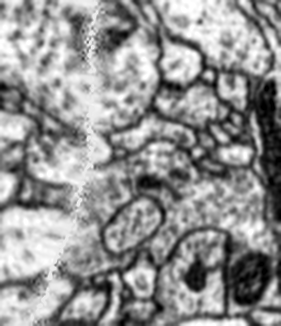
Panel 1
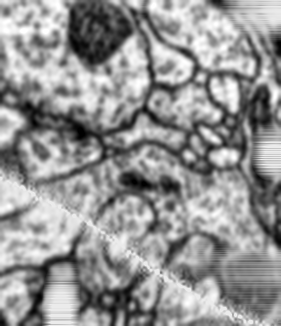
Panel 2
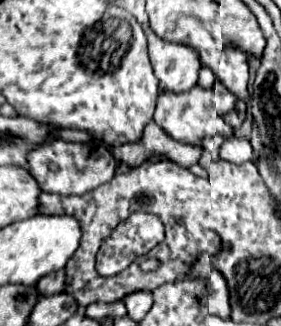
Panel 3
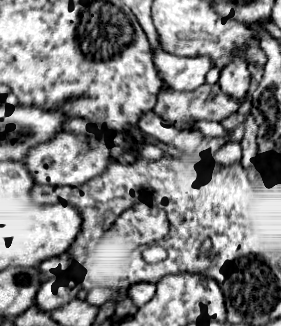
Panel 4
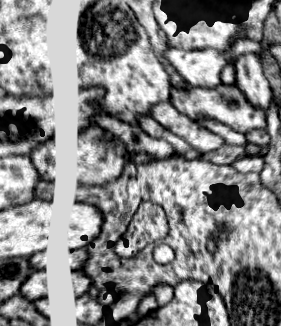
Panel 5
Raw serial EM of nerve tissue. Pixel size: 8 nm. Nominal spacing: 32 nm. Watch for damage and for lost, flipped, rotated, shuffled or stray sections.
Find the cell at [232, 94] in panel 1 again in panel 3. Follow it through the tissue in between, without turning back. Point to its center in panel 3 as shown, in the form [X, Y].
[230, 65]

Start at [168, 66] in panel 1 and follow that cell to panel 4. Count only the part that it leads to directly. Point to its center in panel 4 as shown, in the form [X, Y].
[182, 74]

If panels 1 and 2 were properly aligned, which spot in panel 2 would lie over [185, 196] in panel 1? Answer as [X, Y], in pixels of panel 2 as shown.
[175, 203]

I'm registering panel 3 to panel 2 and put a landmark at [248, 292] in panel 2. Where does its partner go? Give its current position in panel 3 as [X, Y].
[254, 289]

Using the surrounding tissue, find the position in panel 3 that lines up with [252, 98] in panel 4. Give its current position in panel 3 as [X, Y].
[253, 90]

